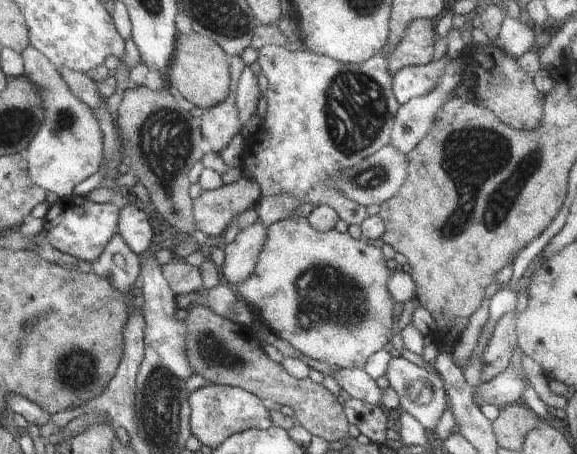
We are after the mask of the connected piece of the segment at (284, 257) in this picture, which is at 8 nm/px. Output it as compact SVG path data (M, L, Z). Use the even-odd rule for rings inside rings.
M292 217L269 226L267 244L261 254L261 260L257 269L246 282L243 282L237 287L250 308L254 309L256 314L262 316L262 322L267 328L270 328L272 332L280 335L282 338L285 338L292 346L301 350L302 354L314 358L314 360L326 362L326 364L330 364L330 366L338 366L340 369L346 367L358 367L363 369L370 356L382 350L391 337L391 329L394 322L394 304L397 302L387 289L387 284L392 273L388 267L386 267L386 262L387 258L384 256L384 253L378 247L374 246L374 244L370 244L364 239L354 239L348 232L340 234L340 232L336 232L335 228L326 232L317 231L315 228L312 228L308 218ZM336 294L346 298L346 300L342 300L342 302L338 304L338 314L336 314L334 310L328 310L328 302L330 302L330 306L332 306L332 298L336 298Z

